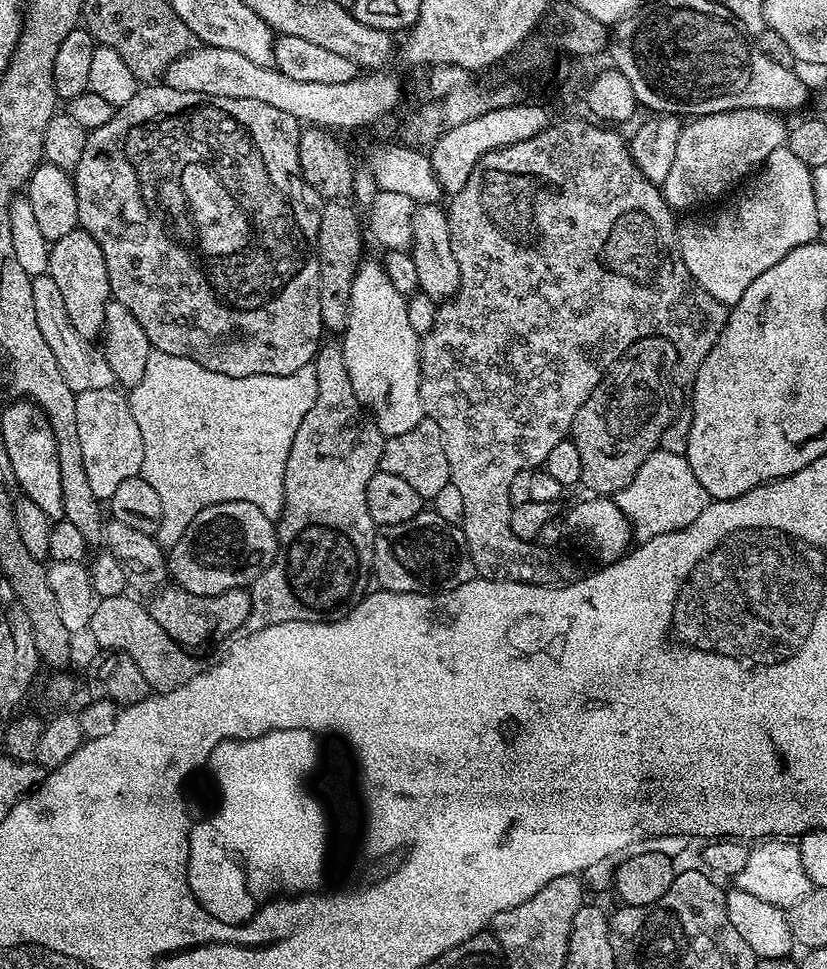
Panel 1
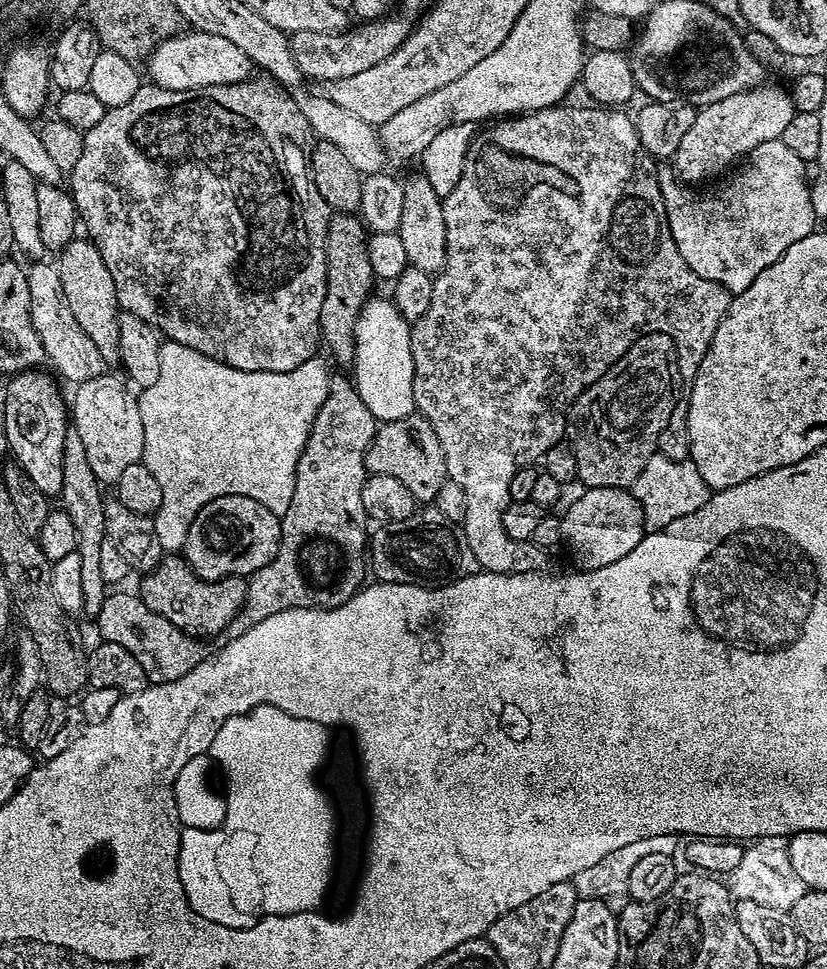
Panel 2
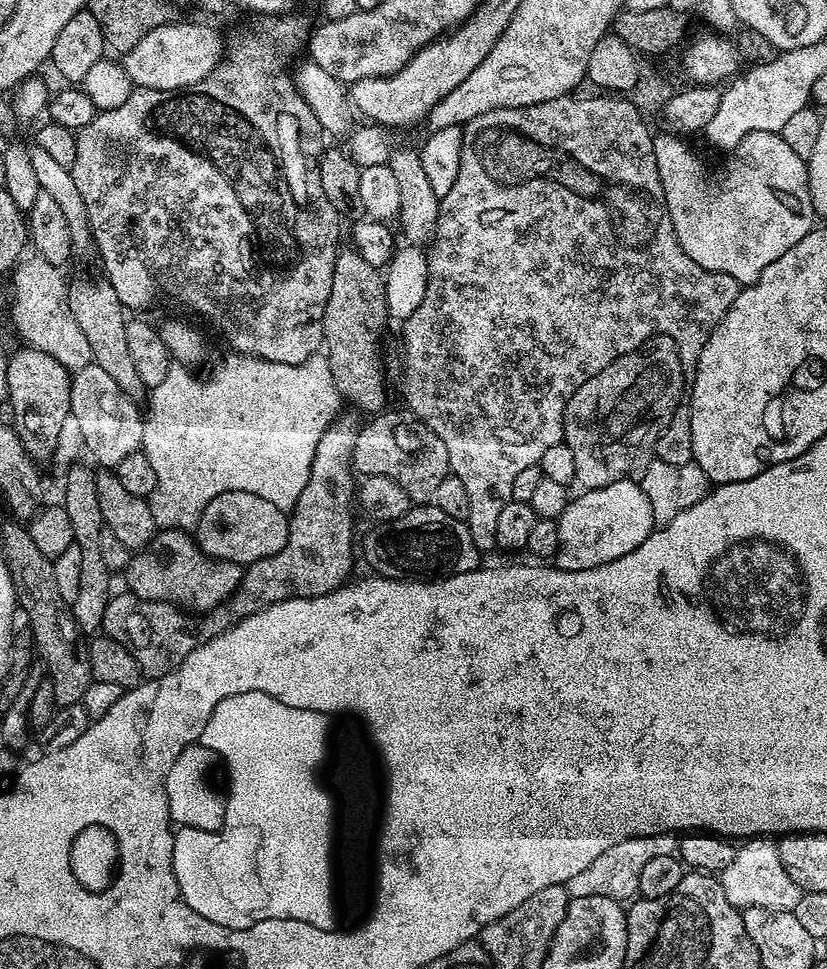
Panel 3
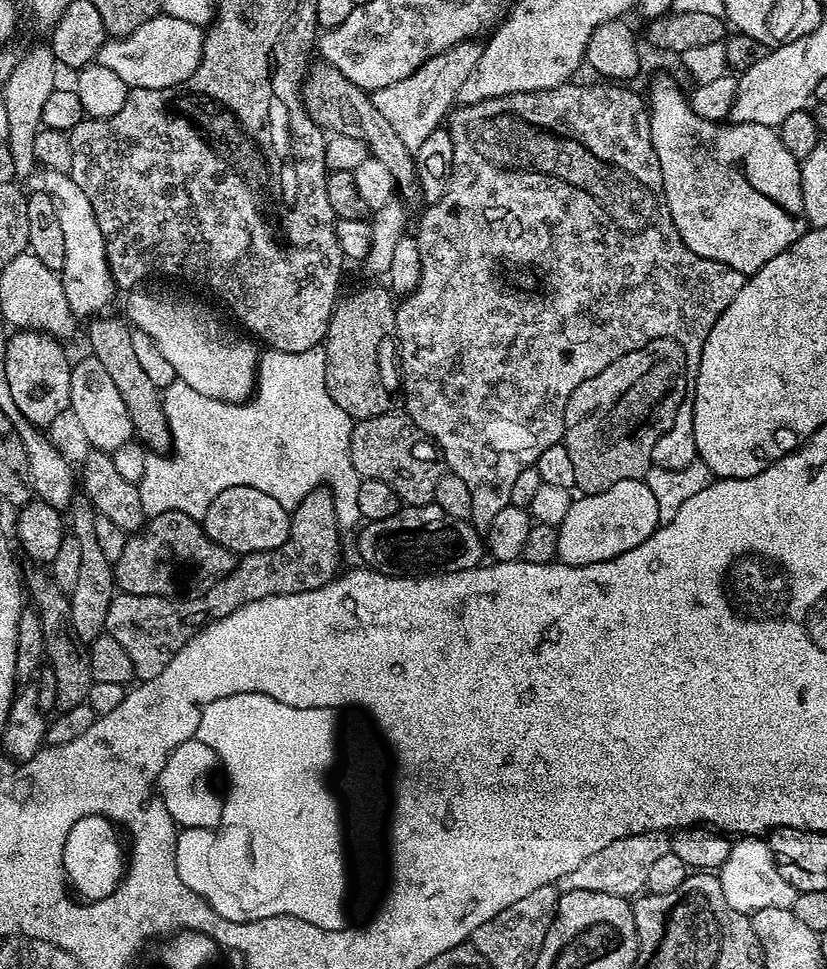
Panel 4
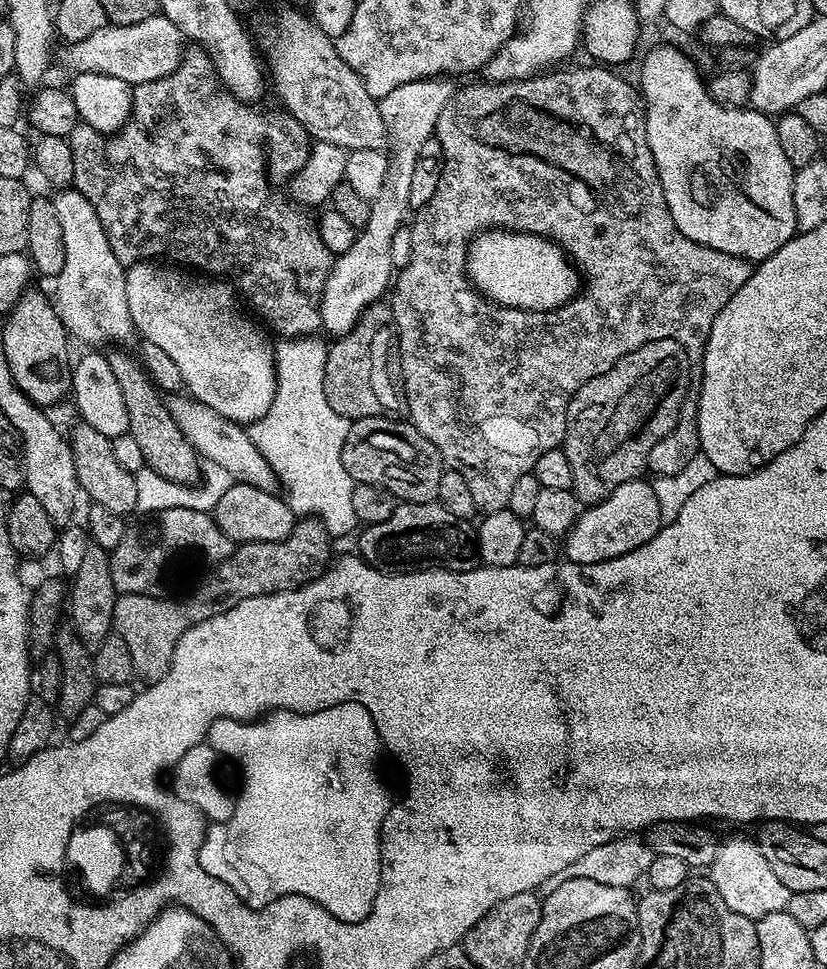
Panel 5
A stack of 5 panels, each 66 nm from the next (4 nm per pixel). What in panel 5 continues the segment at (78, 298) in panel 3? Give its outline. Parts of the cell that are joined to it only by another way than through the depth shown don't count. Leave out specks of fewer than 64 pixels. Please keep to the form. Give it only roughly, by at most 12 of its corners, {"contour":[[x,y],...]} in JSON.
{"contour":[[128,350],[107,353],[147,467],[192,484],[202,460]]}

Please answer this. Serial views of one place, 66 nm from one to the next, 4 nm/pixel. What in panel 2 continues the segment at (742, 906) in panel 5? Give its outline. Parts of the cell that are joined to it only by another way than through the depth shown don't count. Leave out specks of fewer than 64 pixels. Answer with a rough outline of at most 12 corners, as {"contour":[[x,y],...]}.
{"contour":[[788,840],[751,841],[727,873],[733,901],[791,910],[806,890]]}

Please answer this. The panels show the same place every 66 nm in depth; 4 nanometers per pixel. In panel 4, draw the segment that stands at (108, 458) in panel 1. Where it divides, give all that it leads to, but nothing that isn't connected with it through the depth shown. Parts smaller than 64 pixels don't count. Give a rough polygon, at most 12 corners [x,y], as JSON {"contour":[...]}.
{"contour":[[102,362],[72,365],[70,416],[93,449],[113,453],[134,433]]}

